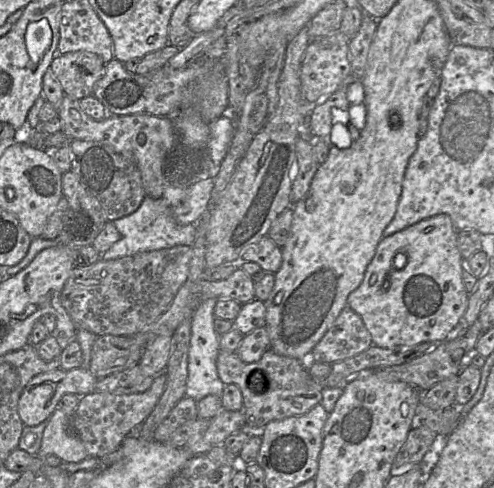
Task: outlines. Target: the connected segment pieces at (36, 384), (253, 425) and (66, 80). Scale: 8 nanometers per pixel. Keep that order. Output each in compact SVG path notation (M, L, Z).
M60 367L33 377L22 391L18 402L18 413L26 426L37 426L51 417L60 399L68 393L84 396L95 391L98 378L89 369L63 370Z
M220 349L216 366L225 385L235 384L241 390L248 432L263 430L271 421L303 415L321 404L323 388L309 374L307 361L279 355L269 349L257 362L245 363L236 352Z
M77 51L56 56L50 69L66 95L81 100L93 94L96 82L103 76L105 62L94 53Z

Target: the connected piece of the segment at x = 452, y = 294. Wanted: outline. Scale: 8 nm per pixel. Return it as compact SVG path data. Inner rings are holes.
M438 214L380 240L360 286L347 298L347 307L361 316L375 346L441 343L462 324L469 293L463 283L466 266L457 237L449 215Z

